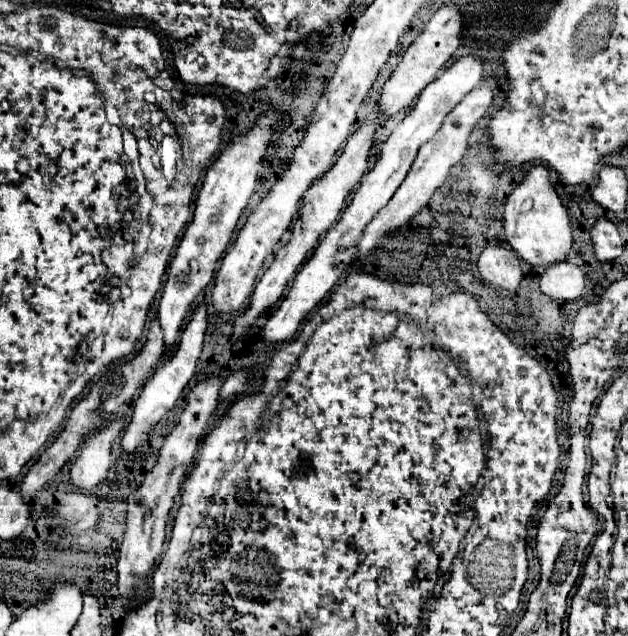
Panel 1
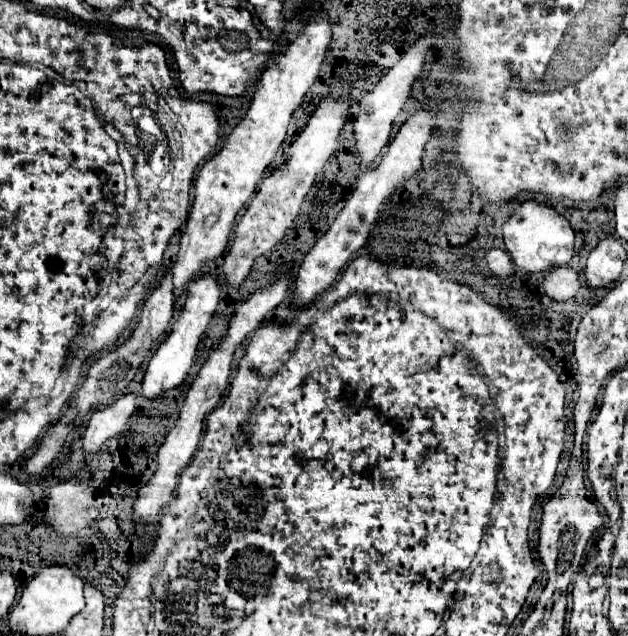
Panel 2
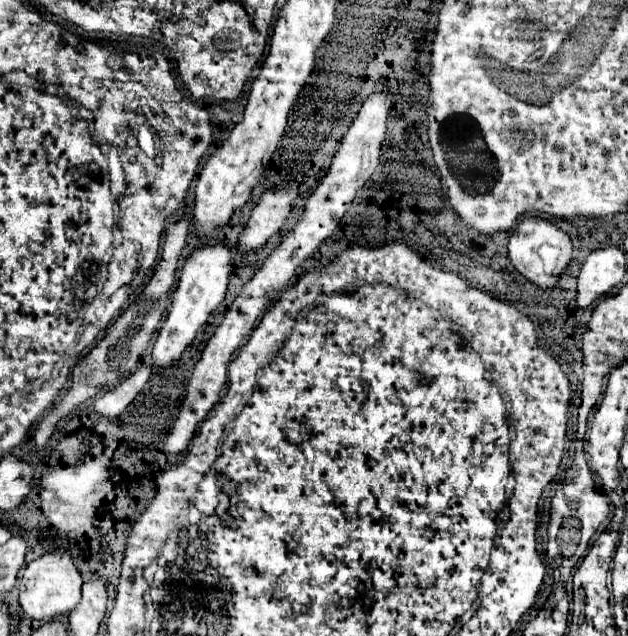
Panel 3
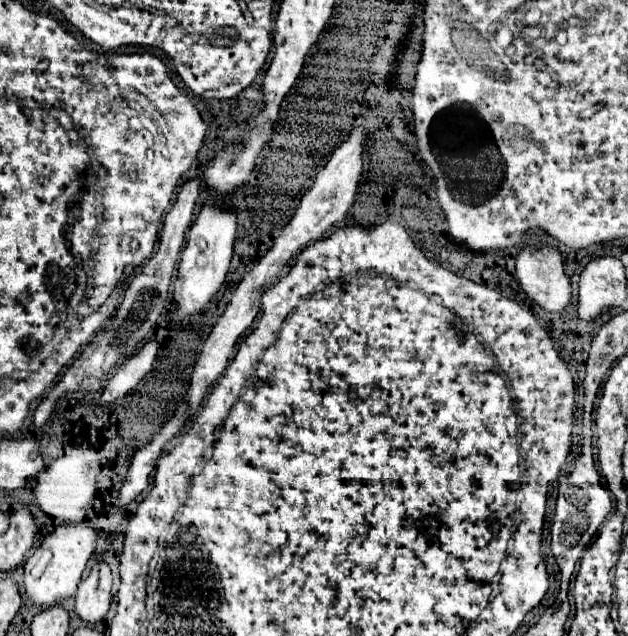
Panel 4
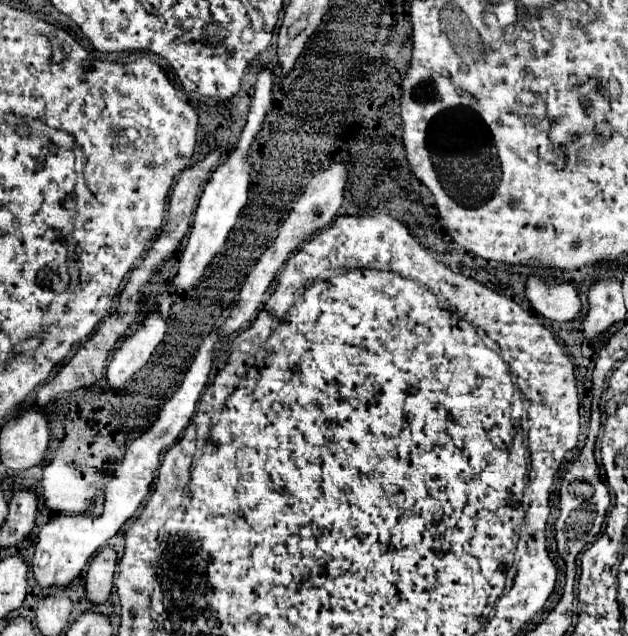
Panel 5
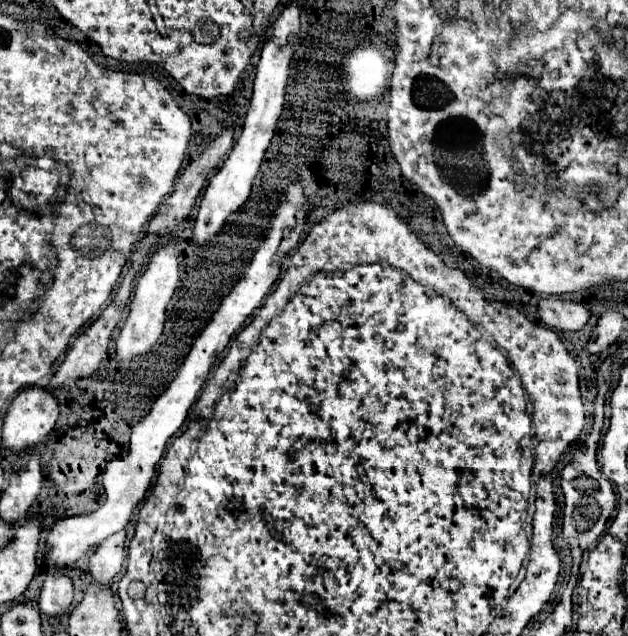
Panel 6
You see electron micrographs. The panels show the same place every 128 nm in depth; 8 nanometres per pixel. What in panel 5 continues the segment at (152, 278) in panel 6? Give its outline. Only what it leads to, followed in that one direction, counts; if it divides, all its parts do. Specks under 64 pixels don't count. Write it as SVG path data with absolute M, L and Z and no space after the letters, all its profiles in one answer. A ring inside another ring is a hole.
M148 312L140 328L132 330L132 334L126 336L122 346L114 352L114 358L108 364L108 384L112 388L122 388L140 368L144 368L144 364L148 364L164 334L166 322L160 312Z

